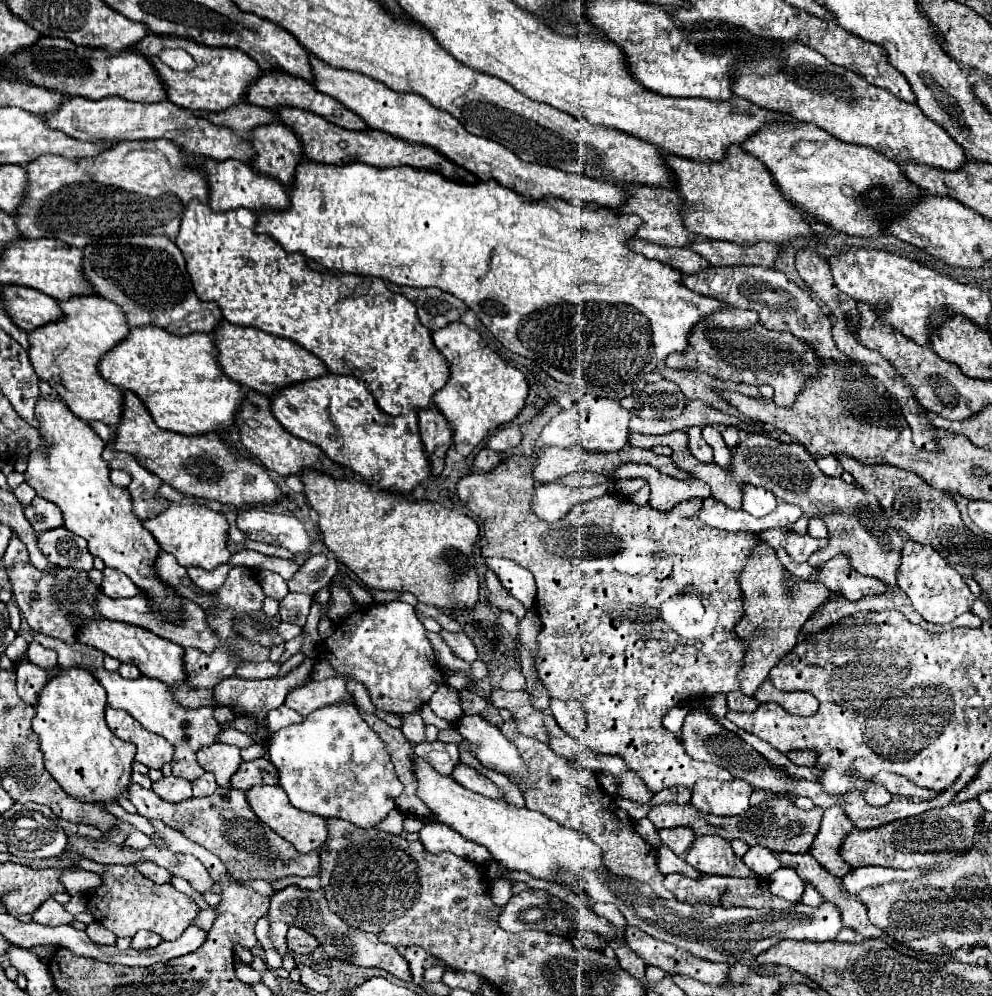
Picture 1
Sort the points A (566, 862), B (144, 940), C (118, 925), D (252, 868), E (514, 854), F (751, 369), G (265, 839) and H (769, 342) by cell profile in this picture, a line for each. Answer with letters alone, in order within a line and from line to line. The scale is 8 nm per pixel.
A E
B
C
D G
F H

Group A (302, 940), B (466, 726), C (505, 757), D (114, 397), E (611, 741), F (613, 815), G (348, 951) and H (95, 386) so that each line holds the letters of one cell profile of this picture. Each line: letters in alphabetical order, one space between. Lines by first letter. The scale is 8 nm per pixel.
A
B C
D H
E
F
G

